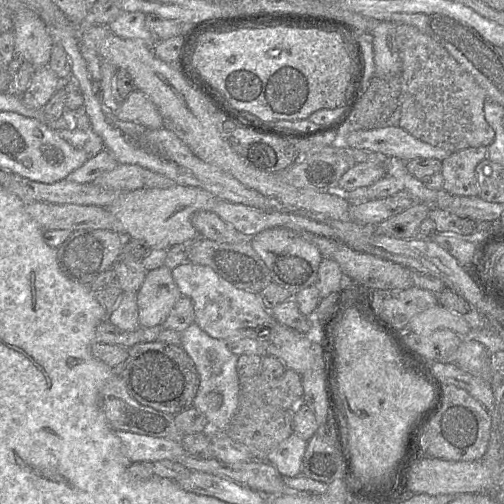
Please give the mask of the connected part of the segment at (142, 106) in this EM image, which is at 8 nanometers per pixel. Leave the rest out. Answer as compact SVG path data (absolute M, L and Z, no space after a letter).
M139 90L132 91L115 112L118 119L144 125L149 128L163 127L162 117L151 99Z

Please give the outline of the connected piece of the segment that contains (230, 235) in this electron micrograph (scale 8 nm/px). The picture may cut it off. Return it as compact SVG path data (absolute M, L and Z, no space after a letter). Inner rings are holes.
M197 211L191 218L199 236L219 243L238 243L248 239L232 224L212 211Z

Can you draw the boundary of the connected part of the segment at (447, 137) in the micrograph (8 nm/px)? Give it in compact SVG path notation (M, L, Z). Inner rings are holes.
M396 24L395 39L402 61L398 126L417 139L449 152L488 147L495 132L485 120L486 92L432 37L408 24Z

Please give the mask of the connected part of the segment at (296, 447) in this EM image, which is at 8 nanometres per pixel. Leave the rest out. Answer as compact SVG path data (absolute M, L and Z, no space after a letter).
M293 433L269 453L267 461L281 476L298 477L306 446L307 441Z

